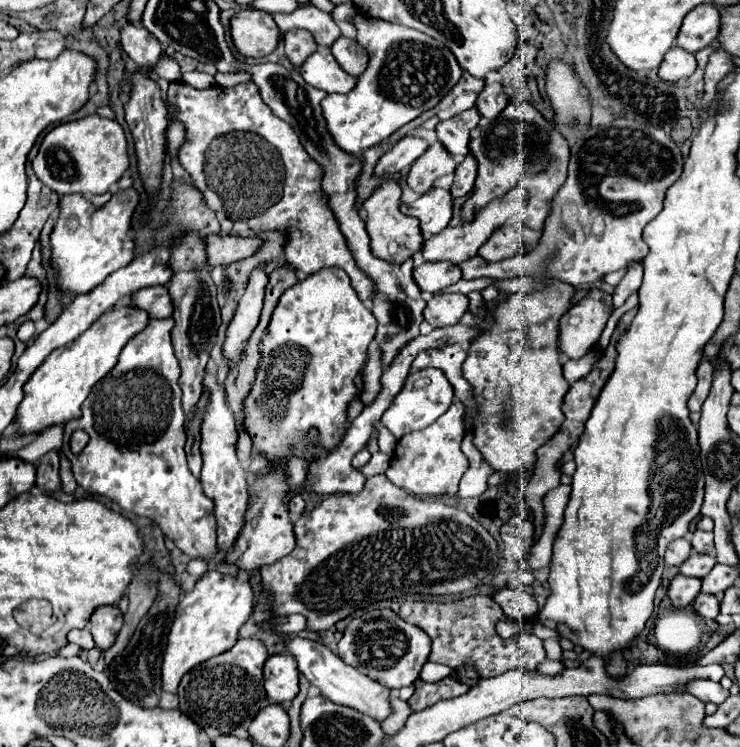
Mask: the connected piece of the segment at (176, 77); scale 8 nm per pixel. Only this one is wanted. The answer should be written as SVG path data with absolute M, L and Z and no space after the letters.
M168 55L154 67L154 71L156 71L160 77L168 79L168 81L180 81L180 67L178 67L178 63L176 63L172 57L168 57Z

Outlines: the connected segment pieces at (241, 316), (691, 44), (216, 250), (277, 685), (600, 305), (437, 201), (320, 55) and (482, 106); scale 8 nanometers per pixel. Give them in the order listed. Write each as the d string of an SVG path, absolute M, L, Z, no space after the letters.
M262 269L252 271L252 277L248 281L248 287L244 289L236 315L228 327L226 343L224 343L224 355L228 361L234 361L240 357L240 351L244 343L248 341L250 333L254 331L260 311L262 311L262 299L264 299L264 287L268 283L268 275Z
M712 3L694 7L682 21L676 45L688 53L696 53L714 43L720 33L720 13Z
M206 235L204 239L206 265L208 267L228 267L230 263L252 257L262 245L260 237L236 237L236 235Z
M278 653L264 663L264 689L270 703L292 701L298 693L298 667L296 659L286 653Z
M590 289L590 293L584 295L576 305L572 305L560 319L560 351L568 355L570 359L578 359L586 355L592 349L592 345L596 345L598 337L602 335L612 309L614 307L612 307L610 293L600 289Z
M434 187L428 193L420 195L414 203L402 203L400 211L404 215L416 217L424 233L436 235L446 229L452 217L452 195L444 189Z
M322 49L304 61L300 75L304 77L306 83L310 83L312 87L322 89L326 93L346 95L352 91L352 87L356 87L356 77L344 73L340 69L340 65L336 63L334 55L330 51L322 51Z
M490 83L480 91L478 101L476 101L476 109L480 111L480 115L494 119L506 109L508 101L510 101L510 95L504 91L502 83Z

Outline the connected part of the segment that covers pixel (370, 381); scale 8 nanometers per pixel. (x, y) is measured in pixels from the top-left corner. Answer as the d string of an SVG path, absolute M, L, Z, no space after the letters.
M374 349L374 353L370 353L368 363L364 367L362 379L364 379L364 391L362 391L362 403L364 407L372 405L374 399L380 393L380 375L382 375L382 365L380 365L380 351Z

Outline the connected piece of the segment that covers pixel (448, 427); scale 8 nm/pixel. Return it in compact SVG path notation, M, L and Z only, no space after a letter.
M456 399L452 407L432 423L432 427L412 431L412 435L404 435L404 439L398 441L386 477L396 487L414 495L456 495L458 483L468 469L468 459L460 451L464 431L464 405Z

